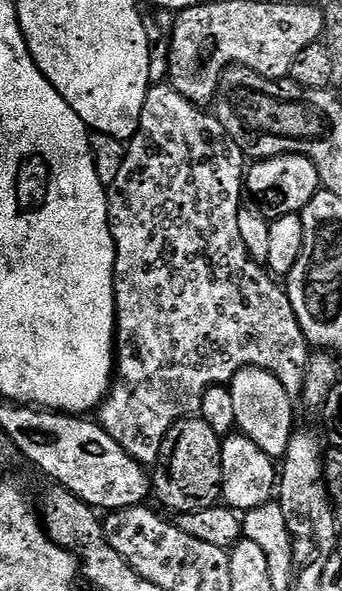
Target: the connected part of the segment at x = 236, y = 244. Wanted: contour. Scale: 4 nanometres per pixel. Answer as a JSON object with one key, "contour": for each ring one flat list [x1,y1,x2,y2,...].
{"contour":[[167,81,157,82,149,86,146,101,140,114,140,128,127,140,122,169,118,169,118,177,114,177,108,192,108,224,116,246,116,264,114,265,114,293,116,294,116,362,111,388,98,408,98,422,130,457,145,465,155,464,160,458,162,441,169,429,179,419,195,416,202,405,202,397,206,389,217,385,231,384,239,371,244,367,257,367,263,371,274,373,278,381,288,390,289,395,299,396,302,381,306,377,306,367,310,354,310,344,298,325,298,317,288,300,288,292,280,287,275,278,261,264,255,263,242,241,242,233,238,233,238,213,242,206,240,191,246,187,246,157,238,149,238,145,226,133,215,114,208,115,203,106,191,103,182,93,178,93]]}

